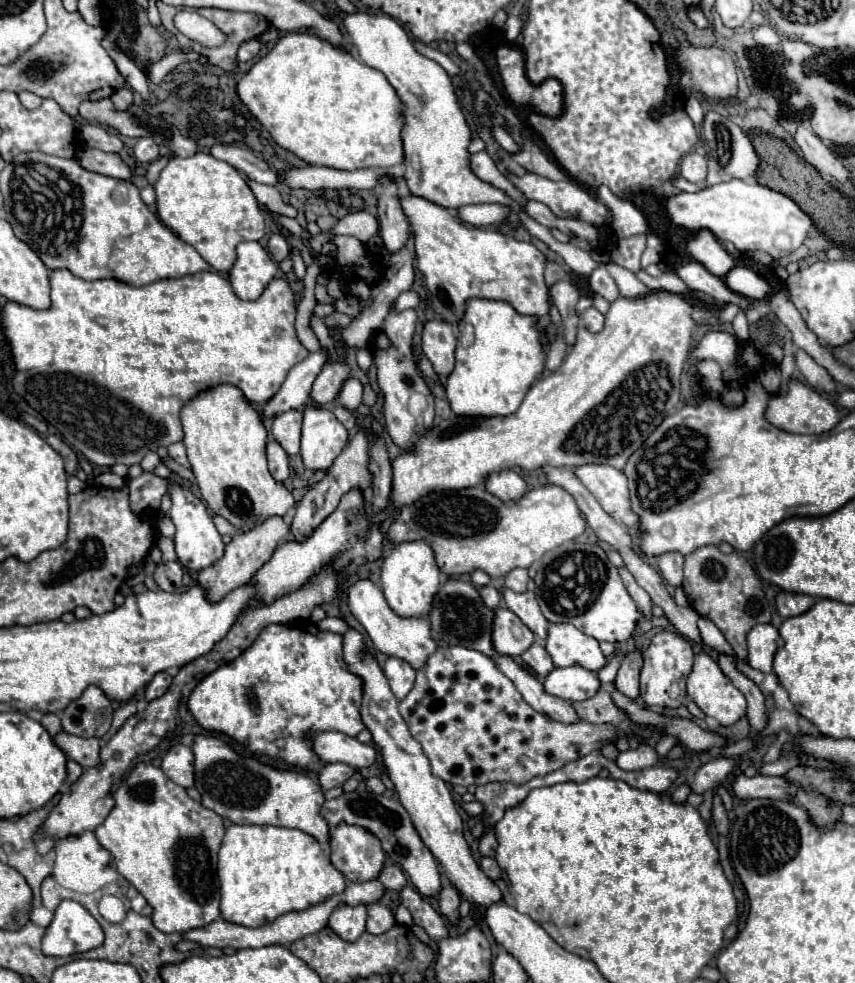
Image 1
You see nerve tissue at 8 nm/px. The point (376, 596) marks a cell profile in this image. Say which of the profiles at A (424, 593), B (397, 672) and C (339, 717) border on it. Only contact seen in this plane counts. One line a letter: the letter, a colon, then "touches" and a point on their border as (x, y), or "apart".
A: touches (396, 613)
B: touches (404, 661)
C: apart

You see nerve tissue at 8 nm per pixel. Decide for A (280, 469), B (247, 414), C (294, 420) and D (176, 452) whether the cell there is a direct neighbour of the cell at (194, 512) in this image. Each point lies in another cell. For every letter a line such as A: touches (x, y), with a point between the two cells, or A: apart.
A: apart
B: touches (206, 506)
C: apart
D: apart

